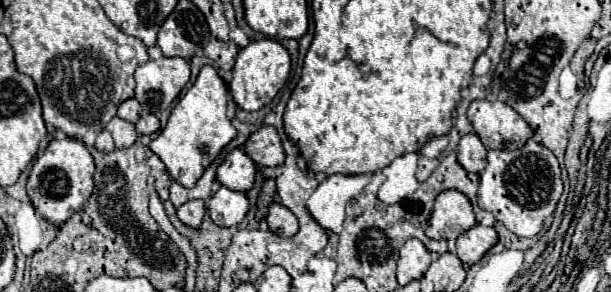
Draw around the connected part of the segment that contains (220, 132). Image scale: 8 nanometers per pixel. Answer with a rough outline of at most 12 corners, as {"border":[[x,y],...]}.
{"border":[[214,66],[150,142],[170,176],[192,188],[236,138],[226,82]]}

